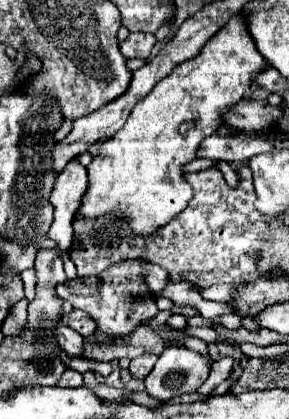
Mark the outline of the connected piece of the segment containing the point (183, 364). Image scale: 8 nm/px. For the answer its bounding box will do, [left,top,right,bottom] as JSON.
[144,348,210,402]

